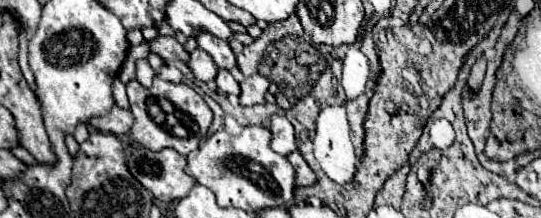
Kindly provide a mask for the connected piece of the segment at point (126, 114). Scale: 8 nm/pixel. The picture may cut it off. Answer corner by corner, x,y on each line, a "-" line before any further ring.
114,105
106,115
98,115
90,119
90,125
104,131
104,133
114,133
114,135
124,135
130,131
134,121
134,115
128,109
120,109

